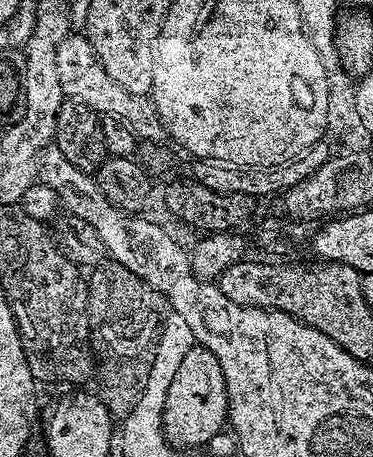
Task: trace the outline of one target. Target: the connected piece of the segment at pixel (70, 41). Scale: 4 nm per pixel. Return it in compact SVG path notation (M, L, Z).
M72 33L66 35L57 45L57 73L61 76L61 89L66 98L81 101L81 105L89 105L89 109L99 112L100 116L121 119L135 125L143 115L144 100L138 95L131 95L129 89L121 89L109 73L105 73L105 65L93 53L93 45L89 45L86 34Z

